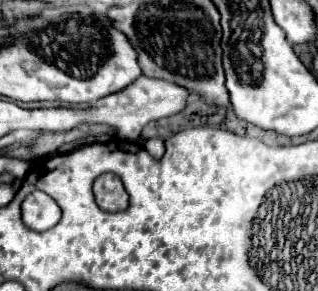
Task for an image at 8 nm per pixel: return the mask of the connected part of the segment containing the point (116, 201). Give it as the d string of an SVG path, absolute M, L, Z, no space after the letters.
M105 173L95 180L93 194L97 204L107 212L121 212L129 206L129 196L123 188L123 182L113 173Z

